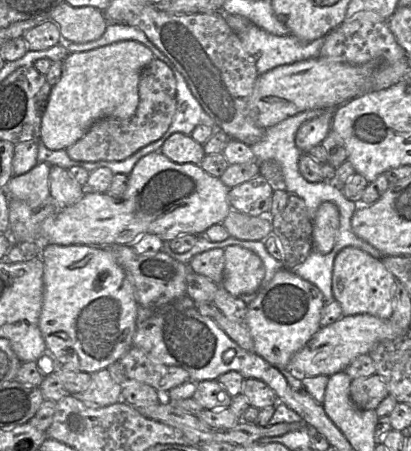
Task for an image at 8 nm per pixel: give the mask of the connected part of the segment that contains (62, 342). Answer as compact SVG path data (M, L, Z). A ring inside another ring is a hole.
M49 244L42 249L43 270L43 303L39 316L38 326L46 345L46 354L49 354L58 366L69 370L77 370L92 374L120 359L132 346L133 336L137 327L137 312L139 305L136 301L133 285L124 269L117 263L114 255L107 247L88 245L57 245Z

